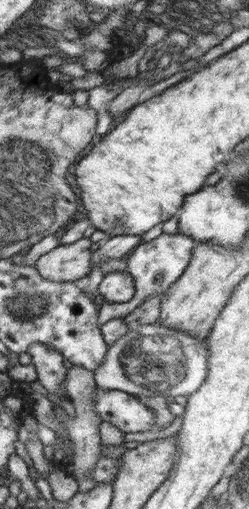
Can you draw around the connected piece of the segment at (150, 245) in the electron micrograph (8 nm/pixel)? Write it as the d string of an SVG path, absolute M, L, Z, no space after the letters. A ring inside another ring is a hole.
M179 233L161 234L149 242L143 242L133 249L132 253L125 257L127 268L126 270L132 275L135 282L135 295L125 303L111 303L103 301L101 315L97 317L97 322L104 324L113 318L123 318L129 315L131 311L137 309L145 299L149 297L161 296L162 294L175 283L185 268L189 265L192 258L193 248L197 244L191 236Z

